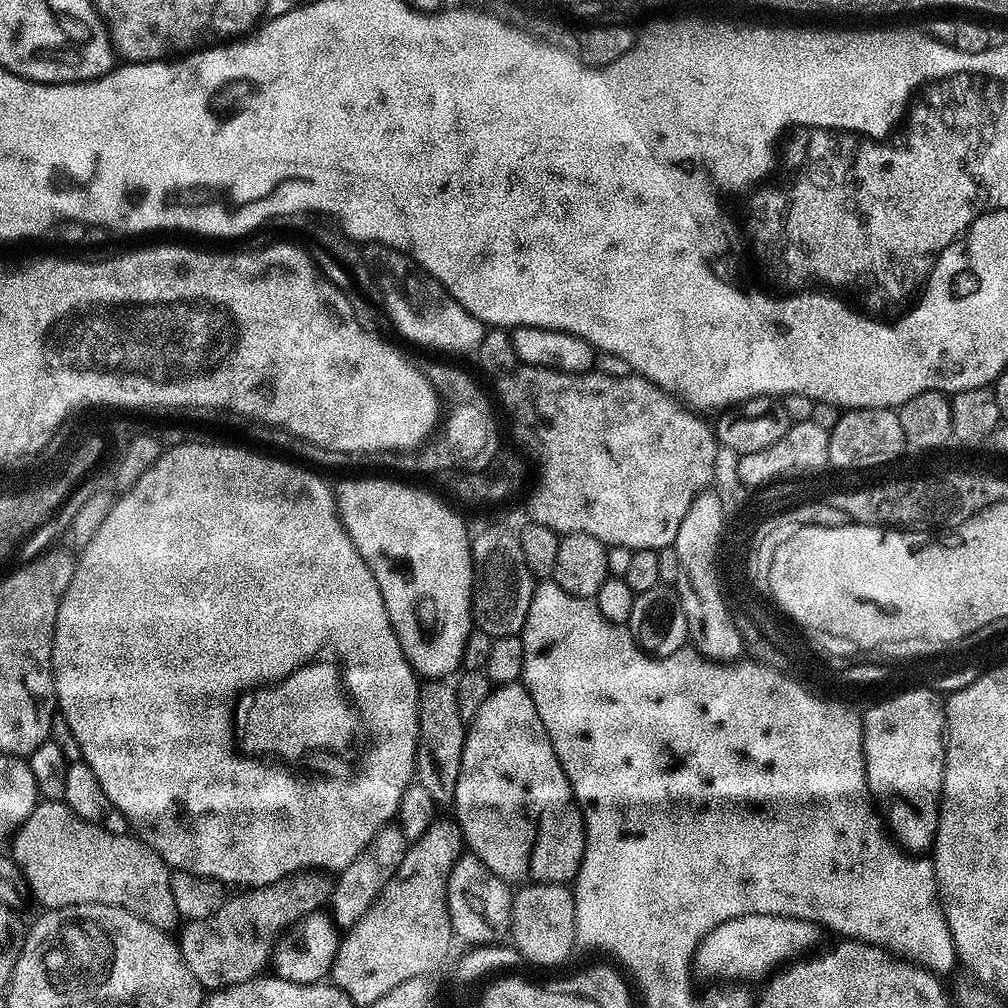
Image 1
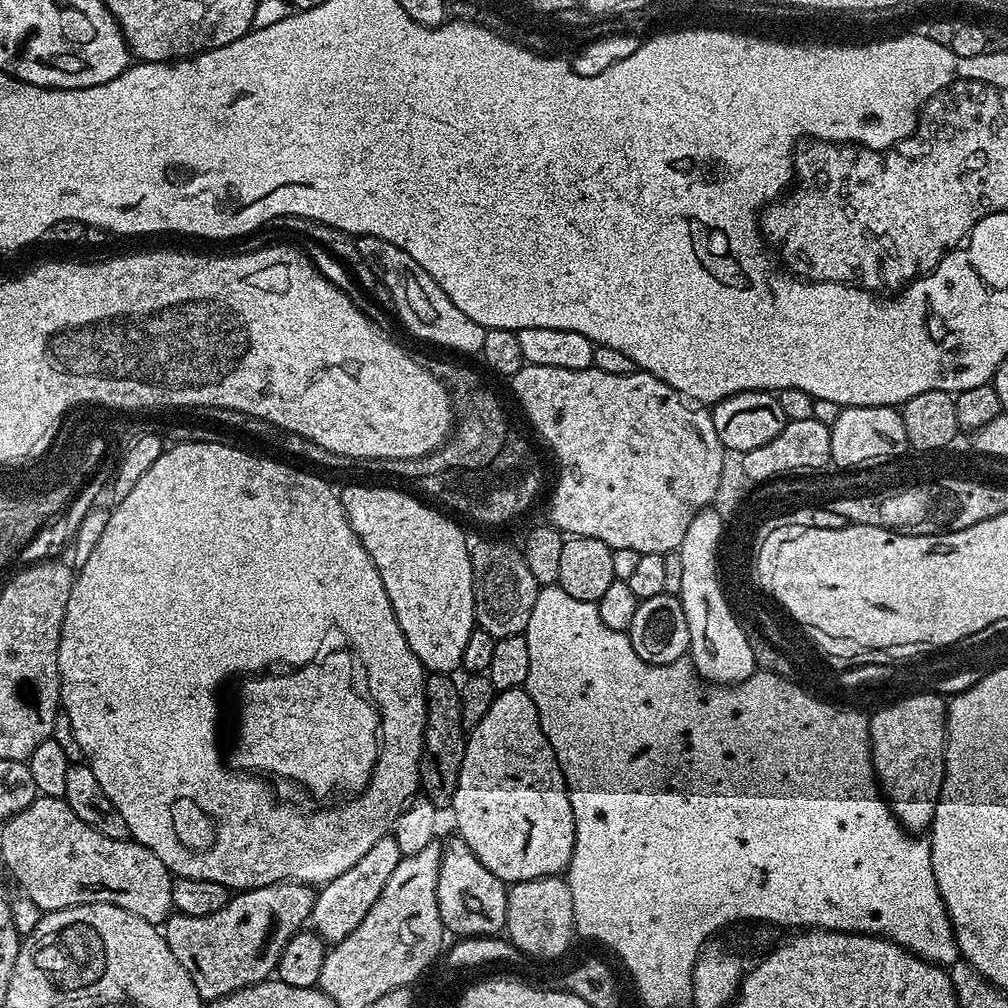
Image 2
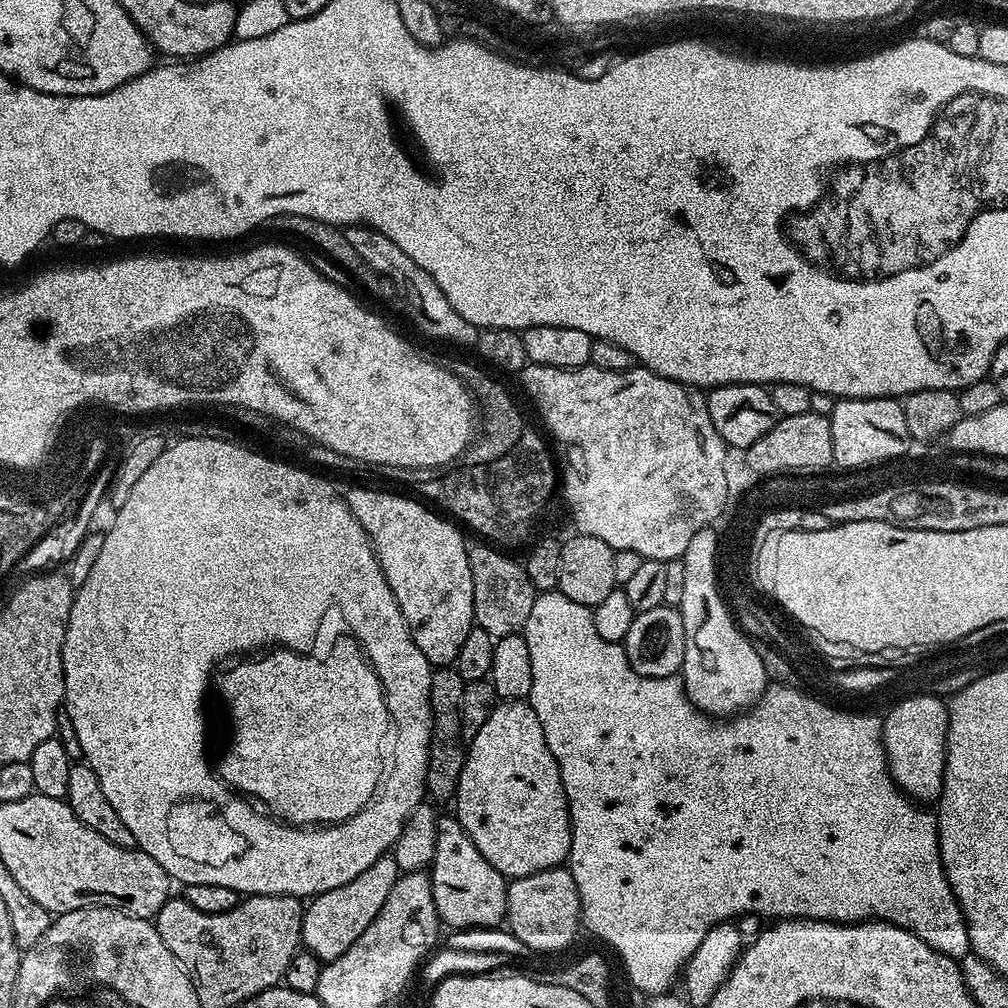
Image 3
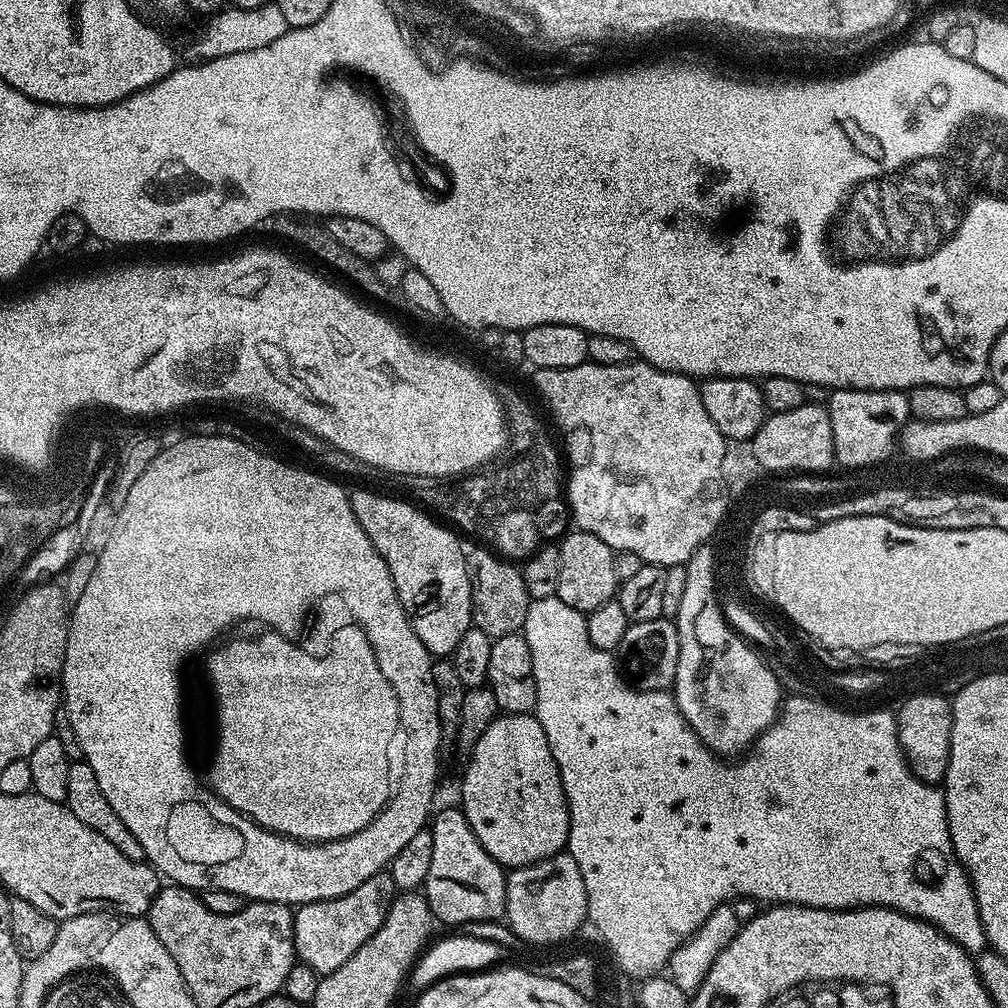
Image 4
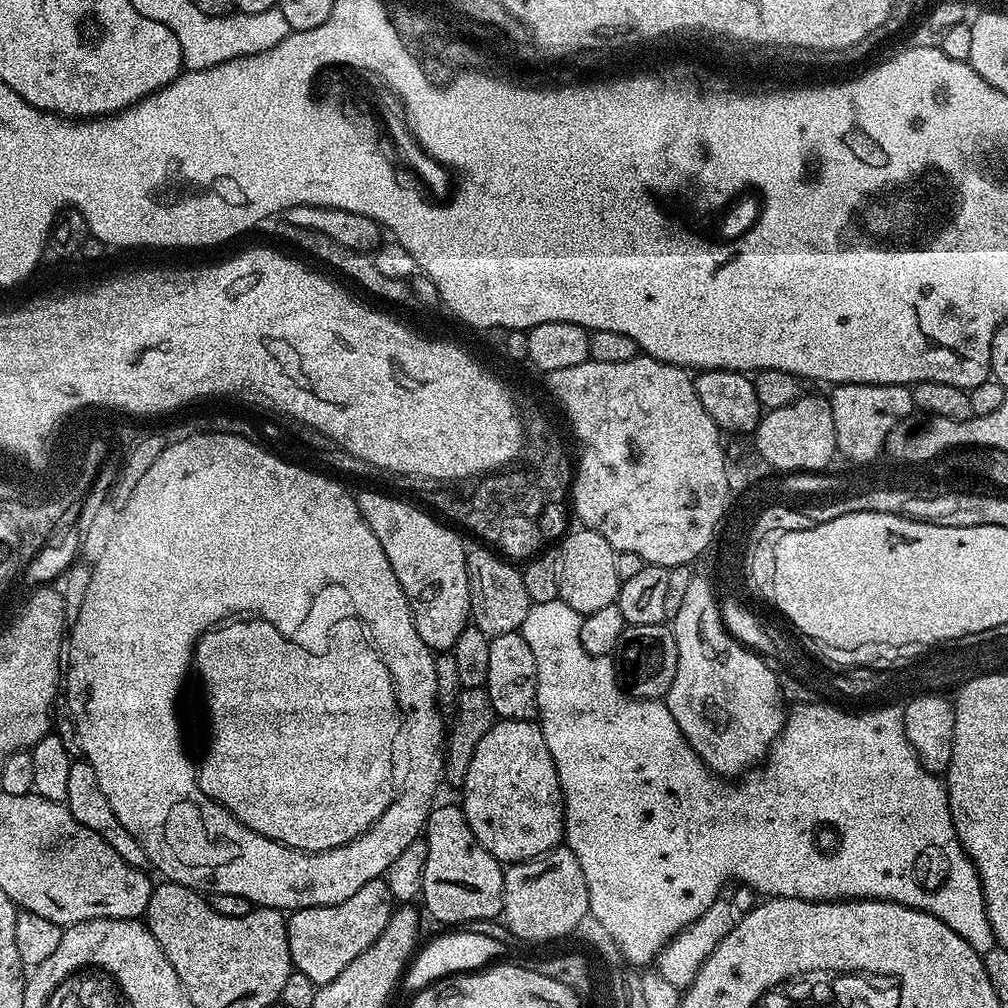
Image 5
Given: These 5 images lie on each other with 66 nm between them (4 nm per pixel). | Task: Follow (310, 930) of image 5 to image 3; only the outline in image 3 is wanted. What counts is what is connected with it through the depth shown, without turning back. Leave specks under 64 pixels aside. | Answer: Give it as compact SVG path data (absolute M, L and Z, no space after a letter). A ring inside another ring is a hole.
M389 854L378 858L378 862L370 866L370 870L362 870L362 874L346 882L346 886L338 886L334 890L323 892L321 896L311 897L310 903L304 909L300 931L303 947L321 962L346 954L346 950L350 950L350 946L358 942L362 930L366 930L366 926L374 922L378 910L386 906L386 898L390 895L390 890L394 890L401 875L395 855Z

